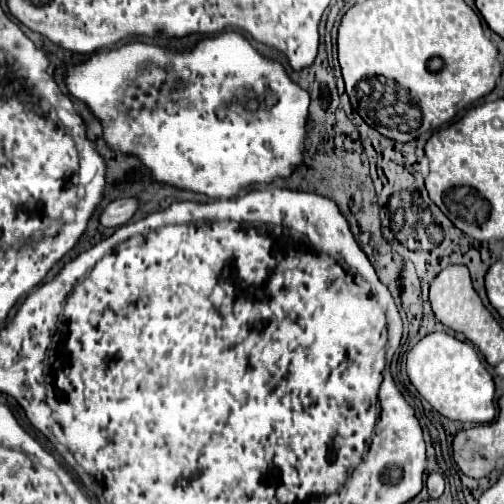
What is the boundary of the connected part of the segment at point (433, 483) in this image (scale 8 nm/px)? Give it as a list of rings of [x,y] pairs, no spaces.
[[[431,472],[427,476],[427,490],[429,490],[429,496],[431,498],[439,498],[443,494],[443,488],[445,488],[445,480],[441,474],[437,472]]]

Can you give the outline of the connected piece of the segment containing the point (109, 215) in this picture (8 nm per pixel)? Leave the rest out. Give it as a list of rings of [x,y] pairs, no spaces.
[[[121,198],[121,200],[113,200],[111,204],[107,204],[107,208],[99,214],[99,222],[105,228],[119,228],[123,224],[129,222],[129,218],[135,214],[137,210],[137,200],[135,198]]]

